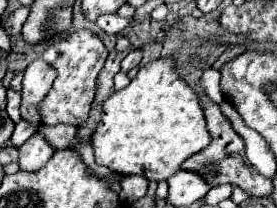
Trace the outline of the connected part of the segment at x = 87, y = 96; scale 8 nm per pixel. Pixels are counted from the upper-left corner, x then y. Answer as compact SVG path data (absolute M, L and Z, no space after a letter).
M79 29L79 31L69 33L63 41L47 45L45 51L41 53L41 59L45 59L57 71L55 83L39 107L39 115L41 115L43 125L69 123L69 125L81 127L89 117L91 103L97 93L97 77L99 77L99 73L105 65L105 59L107 59L105 45L91 31Z

